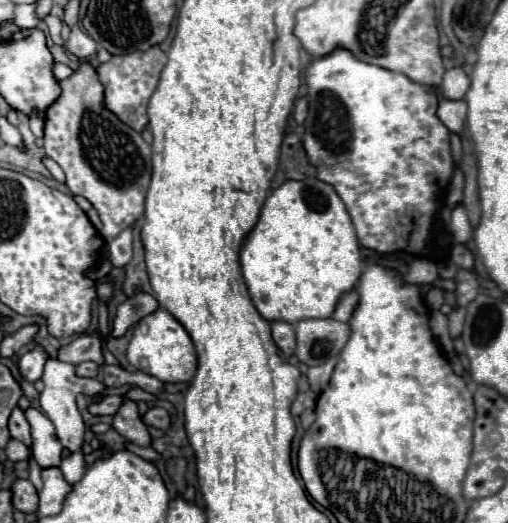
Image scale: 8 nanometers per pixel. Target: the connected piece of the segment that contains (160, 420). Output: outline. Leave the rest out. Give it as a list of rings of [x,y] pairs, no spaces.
[[[152,407],[142,419],[144,419],[146,425],[152,425],[152,427],[162,429],[162,431],[166,431],[166,429],[170,427],[170,415],[168,415],[168,411],[162,409],[162,407]]]

